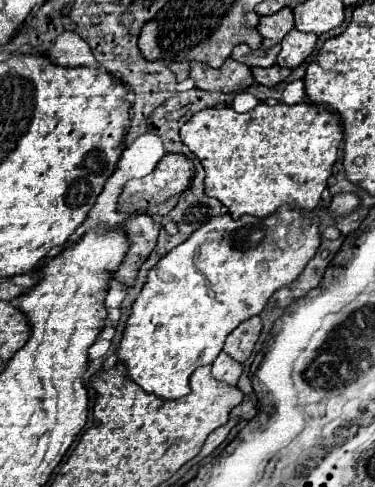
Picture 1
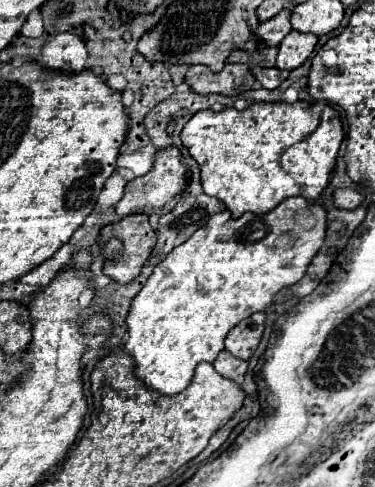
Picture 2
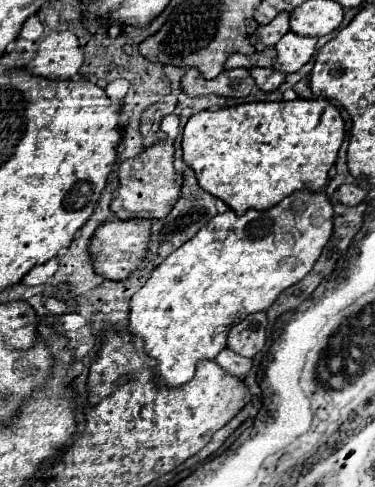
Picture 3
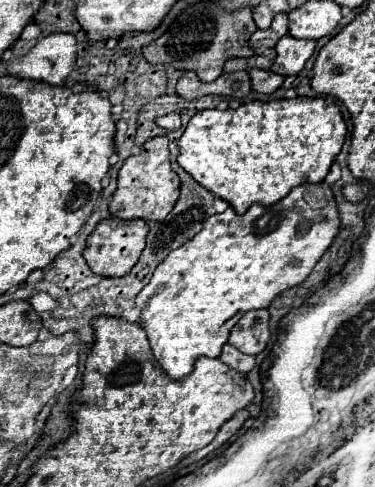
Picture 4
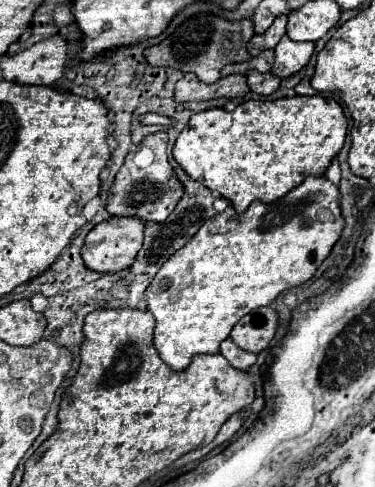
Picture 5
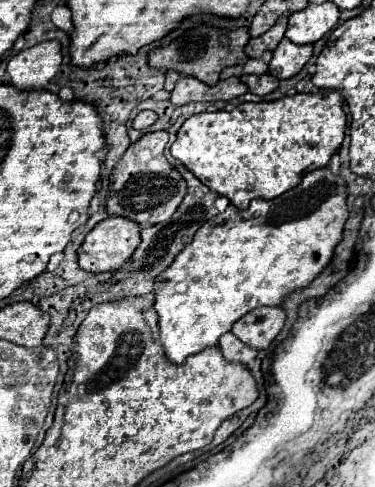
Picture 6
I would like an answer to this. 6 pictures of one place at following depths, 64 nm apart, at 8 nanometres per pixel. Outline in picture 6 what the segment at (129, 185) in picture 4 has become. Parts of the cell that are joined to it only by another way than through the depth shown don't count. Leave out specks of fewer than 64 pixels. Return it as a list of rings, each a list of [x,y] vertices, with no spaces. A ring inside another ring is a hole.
[[[150,132],[128,146],[128,150],[122,154],[110,176],[106,196],[108,198],[106,208],[110,216],[124,216],[138,224],[158,224],[168,220],[176,212],[182,198],[186,196],[186,180],[166,160],[164,156],[166,142],[168,142],[166,132]]]

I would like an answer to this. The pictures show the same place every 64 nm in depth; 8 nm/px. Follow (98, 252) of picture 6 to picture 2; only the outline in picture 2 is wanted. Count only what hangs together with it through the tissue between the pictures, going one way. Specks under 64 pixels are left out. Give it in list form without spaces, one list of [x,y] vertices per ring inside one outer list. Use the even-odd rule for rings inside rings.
[[[132,214],[120,222],[104,226],[100,230],[98,244],[104,244],[110,238],[118,238],[122,242],[122,250],[116,260],[104,262],[102,272],[120,284],[128,284],[140,274],[140,268],[148,260],[156,242],[156,232],[152,230],[148,216]]]

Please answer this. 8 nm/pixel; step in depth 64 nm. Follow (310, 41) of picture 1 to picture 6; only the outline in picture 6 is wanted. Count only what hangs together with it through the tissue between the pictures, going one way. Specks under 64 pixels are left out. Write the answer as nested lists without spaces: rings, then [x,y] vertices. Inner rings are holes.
[[[284,38],[278,48],[274,50],[274,56],[270,60],[270,70],[268,74],[272,76],[278,76],[280,80],[284,78],[292,78],[296,76],[304,64],[310,60],[312,56],[312,46],[298,46],[298,44],[292,44],[288,38]]]

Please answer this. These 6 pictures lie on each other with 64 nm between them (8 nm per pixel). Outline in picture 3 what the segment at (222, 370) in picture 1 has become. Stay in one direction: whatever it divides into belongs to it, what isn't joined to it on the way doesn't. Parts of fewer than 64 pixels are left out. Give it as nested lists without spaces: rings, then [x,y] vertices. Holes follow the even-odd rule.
[[[224,348],[224,350],[218,354],[216,362],[218,362],[226,372],[230,372],[230,374],[242,378],[242,380],[246,378],[248,370],[252,368],[252,360],[250,360],[250,358],[238,356],[238,354],[236,354],[234,350],[230,350],[230,348]]]

